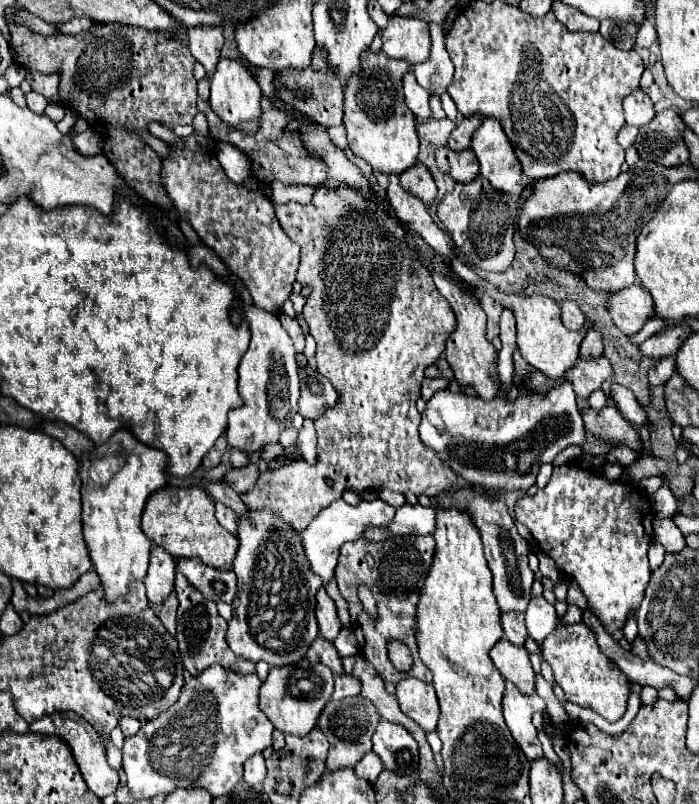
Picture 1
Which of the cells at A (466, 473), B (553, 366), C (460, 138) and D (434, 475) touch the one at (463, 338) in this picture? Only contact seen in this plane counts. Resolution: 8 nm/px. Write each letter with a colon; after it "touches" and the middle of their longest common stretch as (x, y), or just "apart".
A: touches (483, 399)
B: touches (458, 278)
C: apart
D: touches (449, 306)

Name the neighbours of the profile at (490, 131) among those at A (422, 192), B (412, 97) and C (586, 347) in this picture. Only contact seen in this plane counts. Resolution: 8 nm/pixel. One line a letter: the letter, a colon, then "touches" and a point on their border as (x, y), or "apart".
A: apart
B: apart
C: apart

